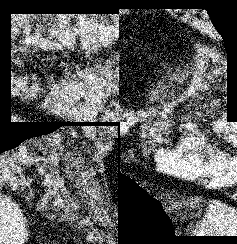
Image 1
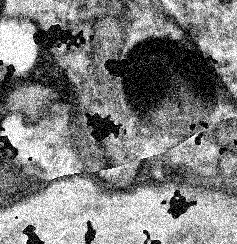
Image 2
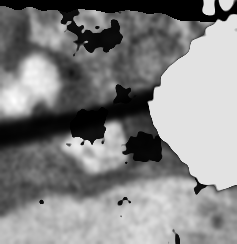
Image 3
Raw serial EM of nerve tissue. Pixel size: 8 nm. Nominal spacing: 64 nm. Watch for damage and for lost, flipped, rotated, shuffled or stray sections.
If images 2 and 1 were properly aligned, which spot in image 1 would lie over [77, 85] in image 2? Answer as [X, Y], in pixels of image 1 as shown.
[78, 223]

